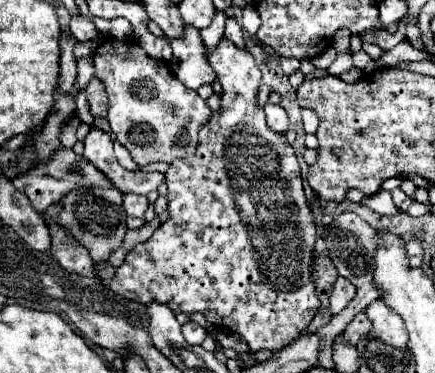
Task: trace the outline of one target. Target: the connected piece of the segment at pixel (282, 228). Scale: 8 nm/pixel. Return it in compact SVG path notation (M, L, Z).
M221 38L219 46L213 52L205 54L211 68L217 74L217 80L221 82L221 108L215 110L211 114L211 120L207 120L207 124L199 130L199 144L193 156L187 156L183 160L177 160L169 166L169 170L165 172L165 180L167 180L167 200L169 200L169 218L155 230L155 234L135 246L125 262L117 268L115 278L109 282L111 290L135 300L139 304L151 304L151 302L159 302L169 306L175 314L185 312L185 314L193 314L193 312L201 312L207 316L207 320L223 332L235 332L239 334L251 348L251 352L257 350L271 350L277 352L285 346L289 346L295 338L299 338L301 334L307 334L307 326L311 324L311 320L315 318L315 312L319 310L319 298L315 294L315 284L313 284L313 270L311 270L311 262L313 262L313 252L315 252L315 240L317 240L317 224L315 224L315 216L305 200L303 194L303 184L301 184L301 174L299 174L299 164L295 158L293 148L287 144L287 140L281 134L275 134L267 124L265 124L265 112L263 108L257 104L257 88L261 84L261 72L253 60L253 56L247 50L237 48L235 44L231 44L227 38Z

